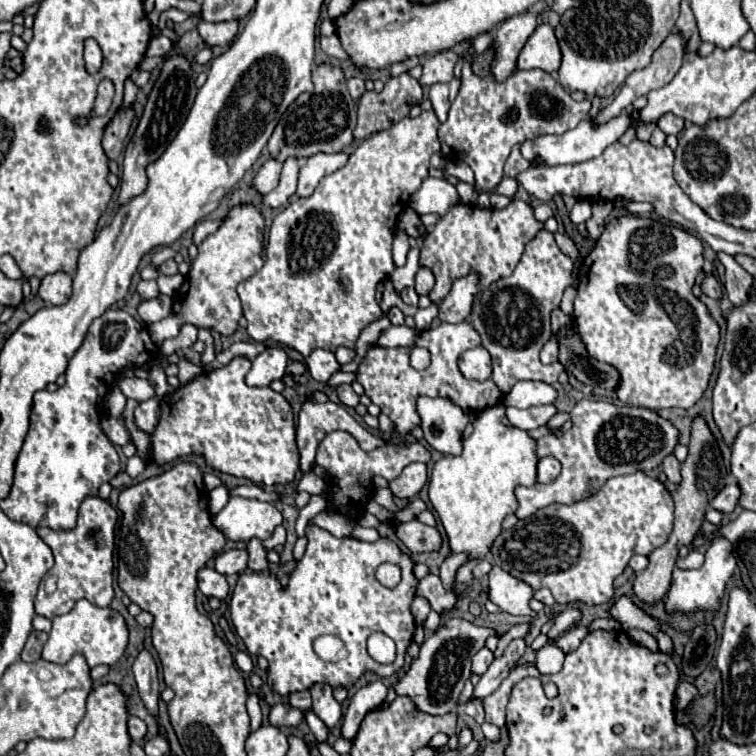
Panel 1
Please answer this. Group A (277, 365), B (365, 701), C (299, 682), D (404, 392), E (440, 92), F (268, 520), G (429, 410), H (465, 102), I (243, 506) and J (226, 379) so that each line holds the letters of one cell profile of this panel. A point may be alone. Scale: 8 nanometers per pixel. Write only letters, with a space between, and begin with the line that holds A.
A
B
C
D
E
F I
G
H
J

